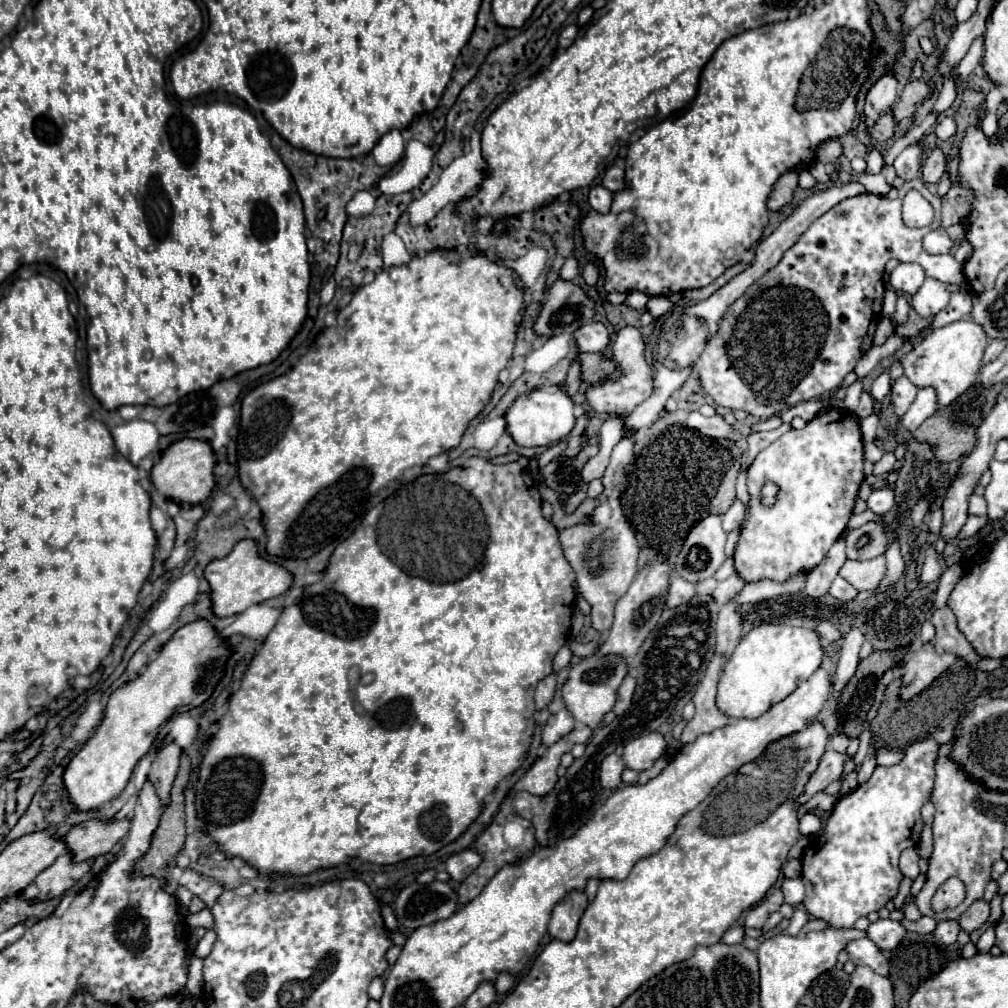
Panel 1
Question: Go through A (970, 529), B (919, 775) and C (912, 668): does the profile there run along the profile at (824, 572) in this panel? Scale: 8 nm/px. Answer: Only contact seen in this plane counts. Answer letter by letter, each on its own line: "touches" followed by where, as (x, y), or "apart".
A: apart
B: apart
C: apart

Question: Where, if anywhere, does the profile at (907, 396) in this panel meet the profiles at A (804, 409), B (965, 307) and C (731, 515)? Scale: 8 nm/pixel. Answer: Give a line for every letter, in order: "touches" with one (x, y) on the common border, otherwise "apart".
A: apart
B: apart
C: apart

